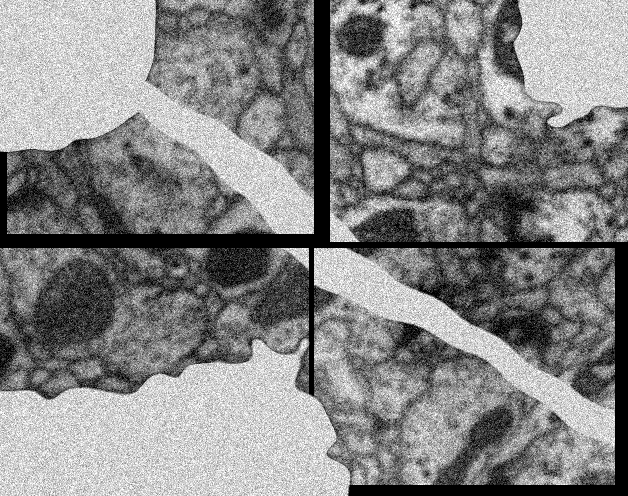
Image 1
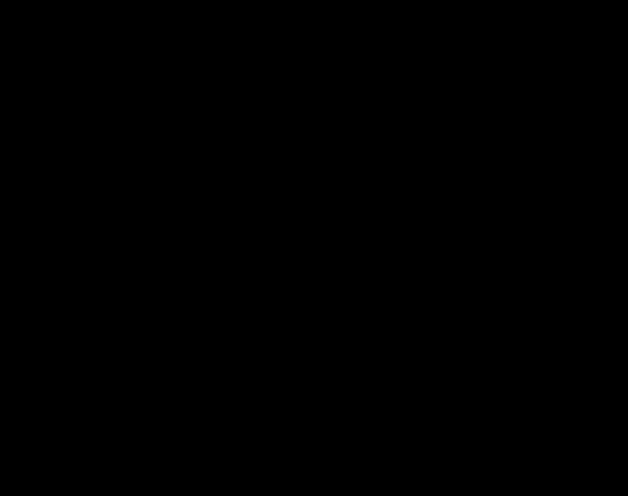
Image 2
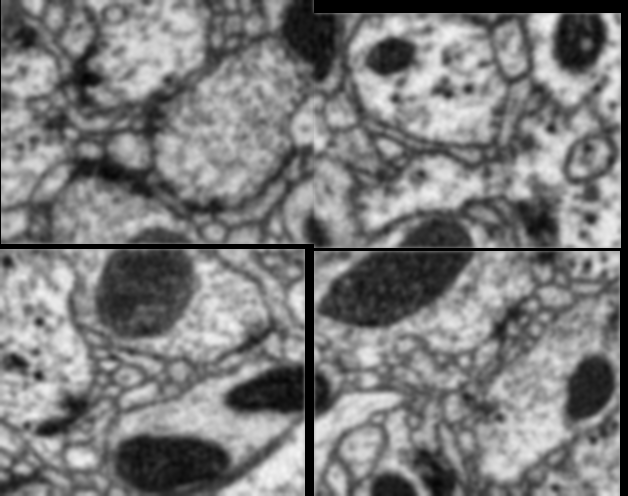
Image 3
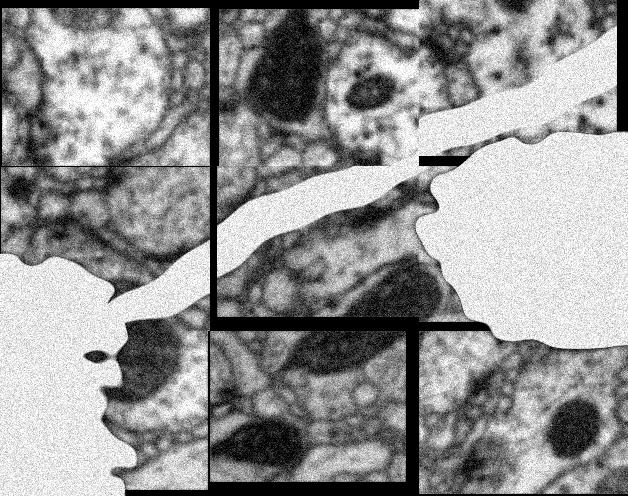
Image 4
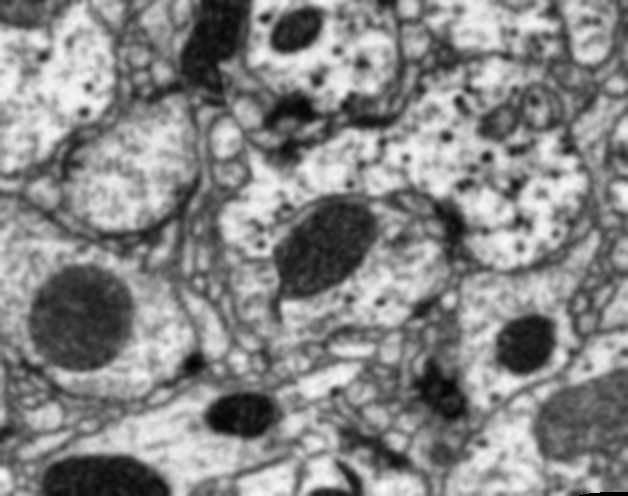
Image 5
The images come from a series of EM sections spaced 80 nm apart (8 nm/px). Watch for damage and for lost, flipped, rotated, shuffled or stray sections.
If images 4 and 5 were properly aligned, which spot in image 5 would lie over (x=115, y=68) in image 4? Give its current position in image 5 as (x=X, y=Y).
(x=60, y=57)

